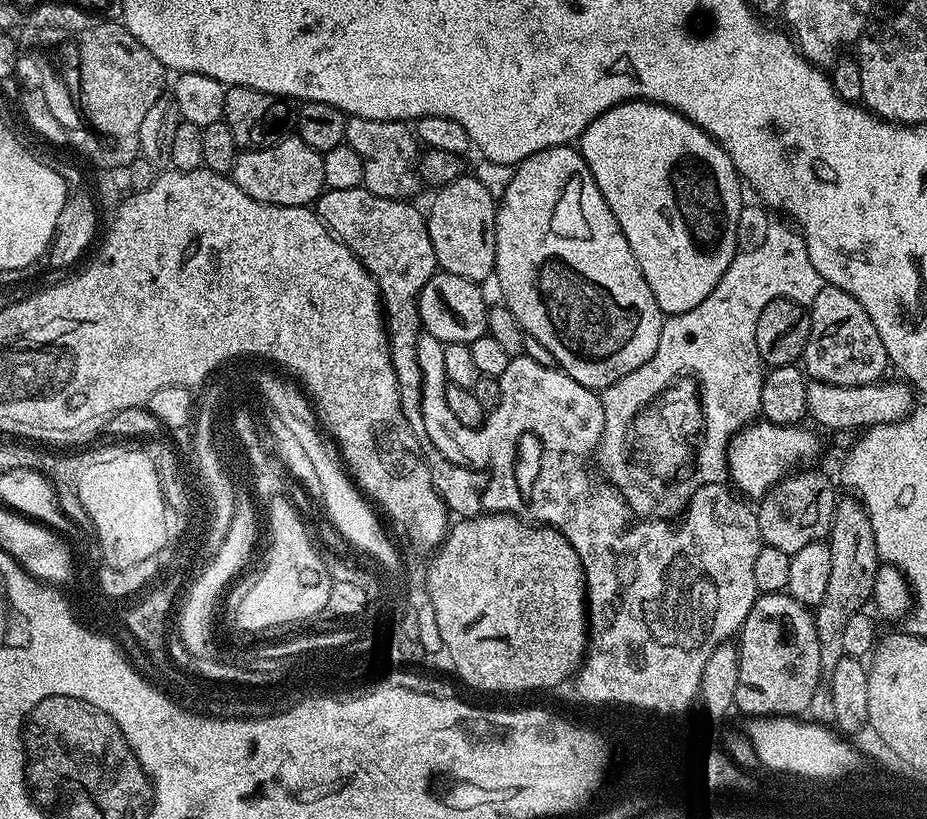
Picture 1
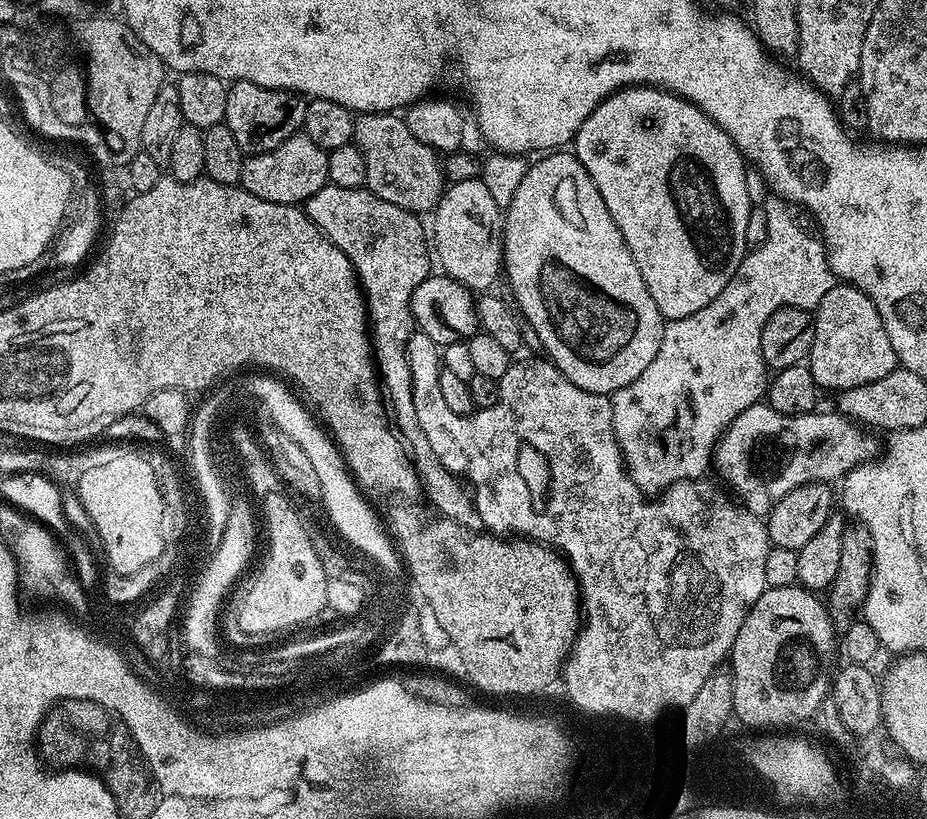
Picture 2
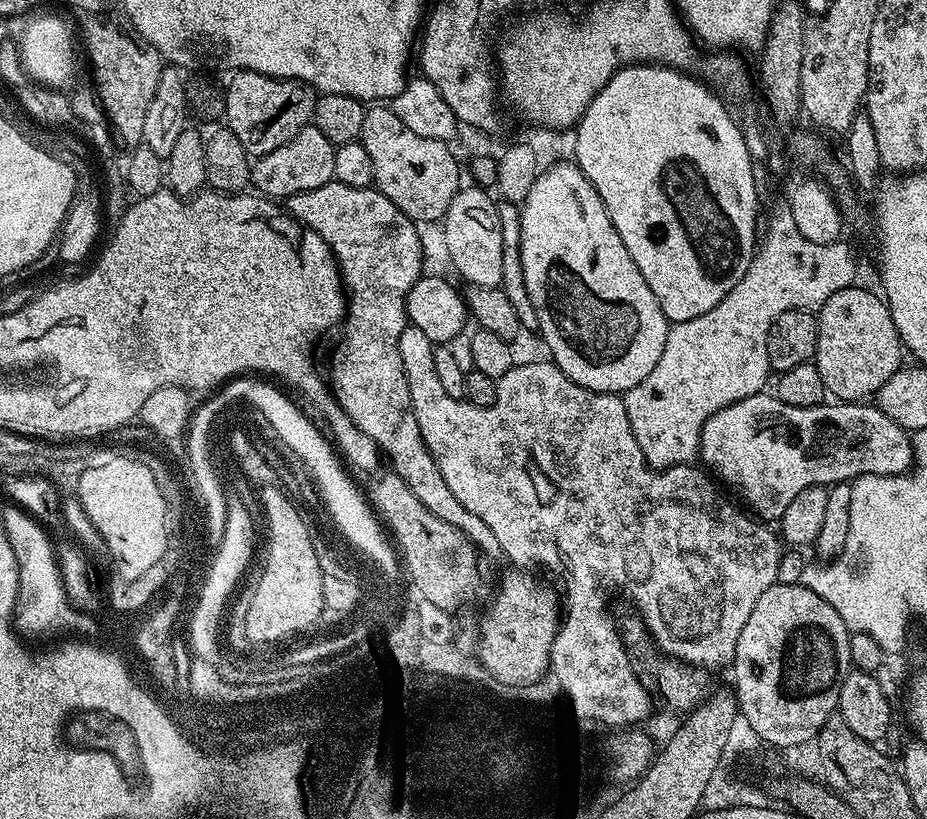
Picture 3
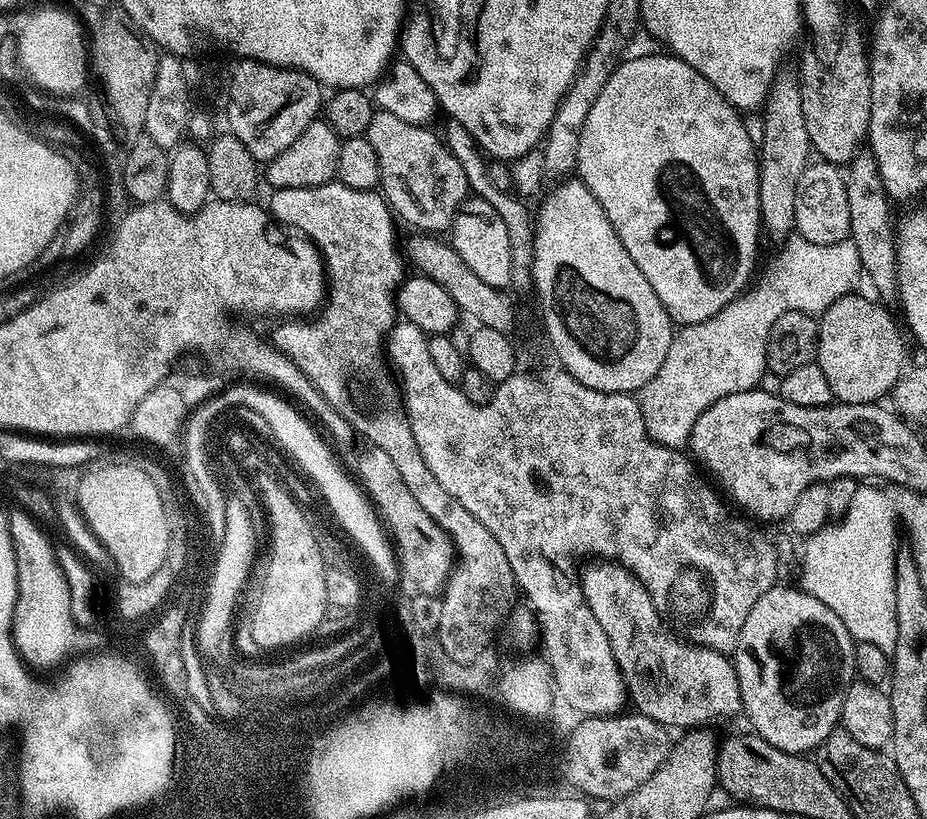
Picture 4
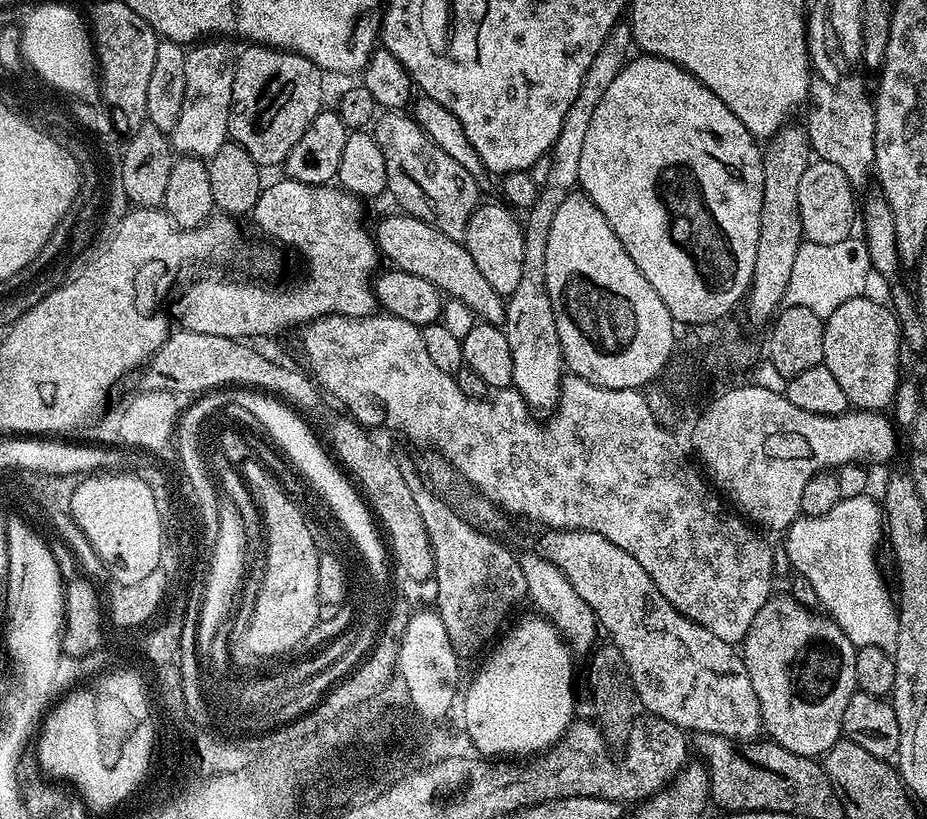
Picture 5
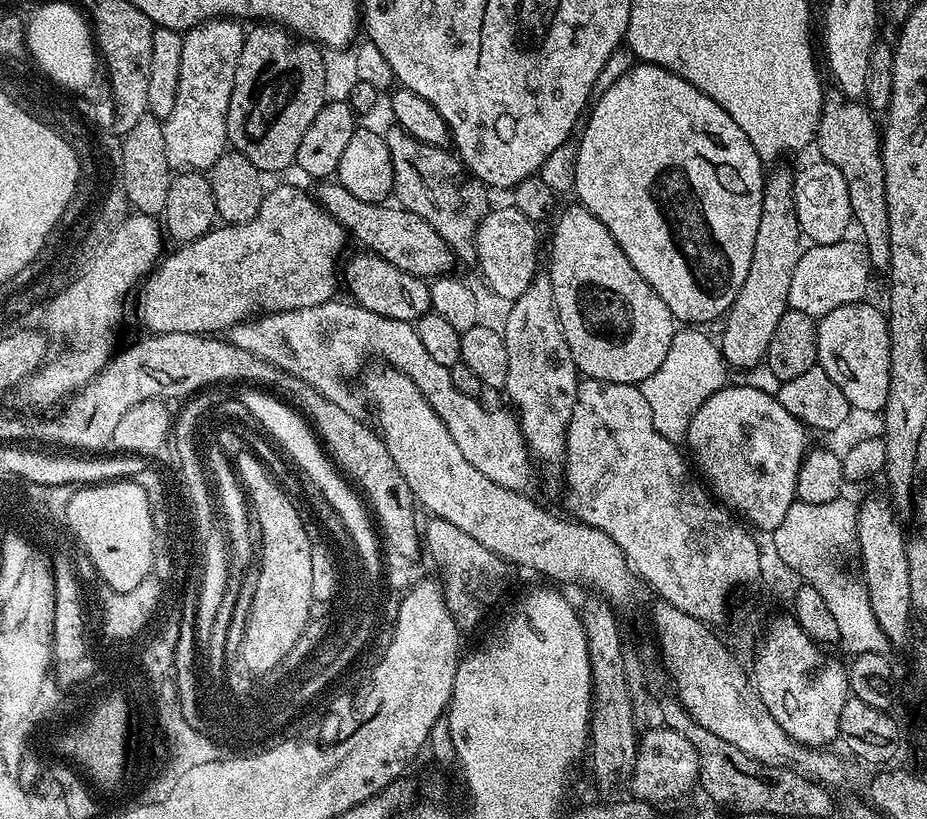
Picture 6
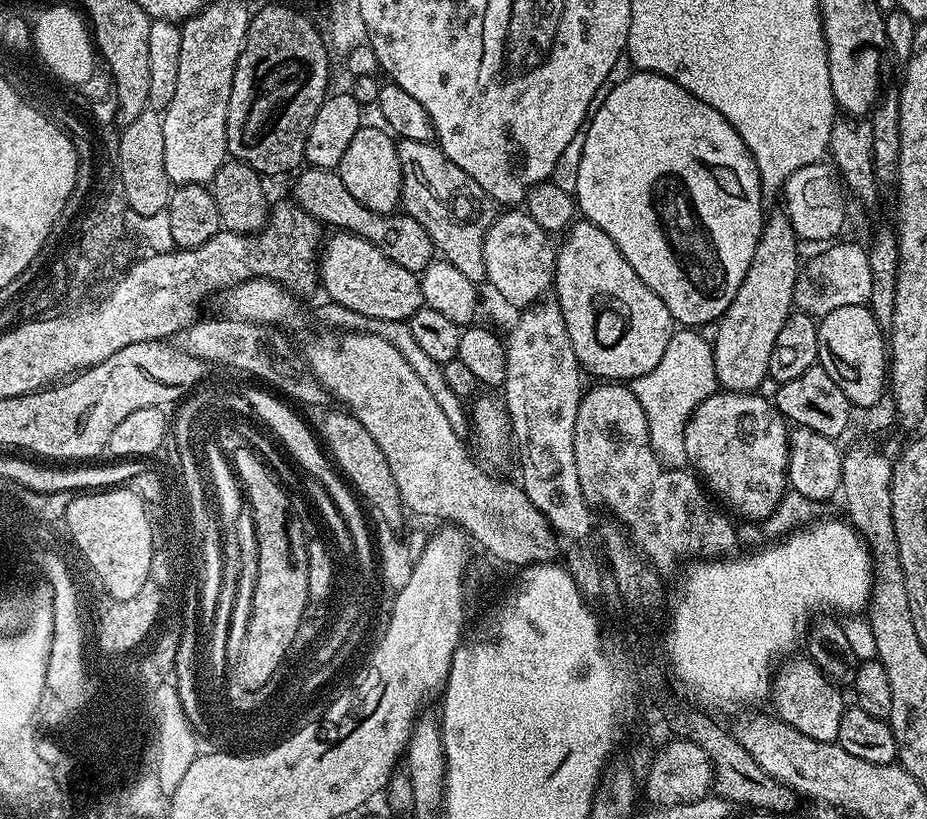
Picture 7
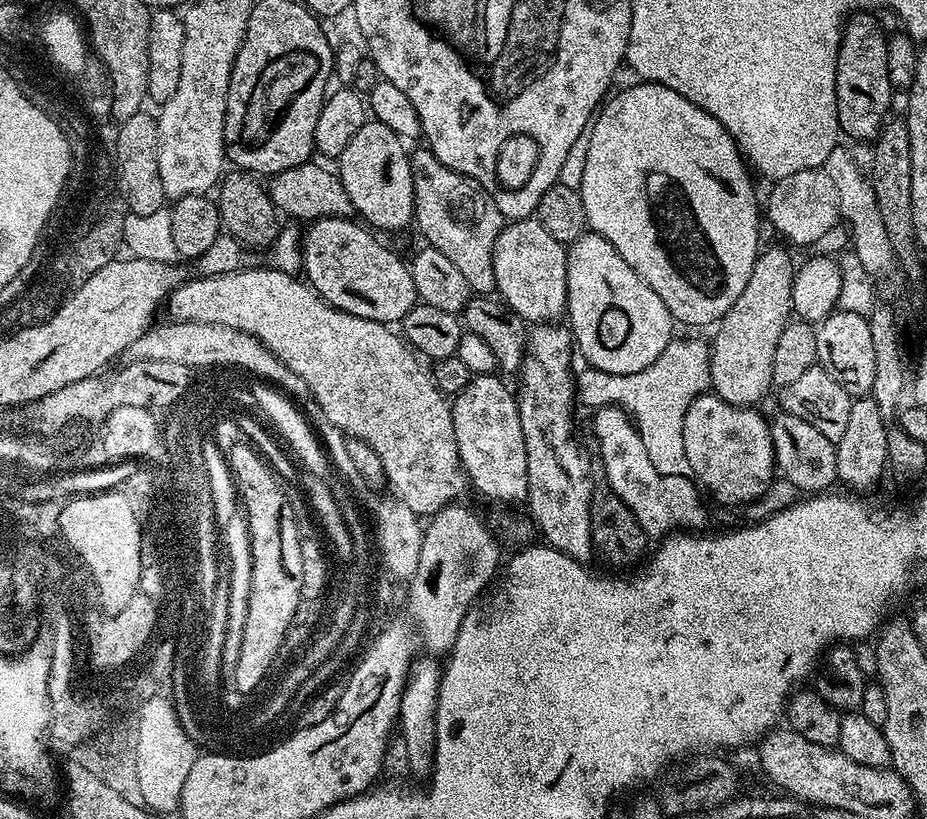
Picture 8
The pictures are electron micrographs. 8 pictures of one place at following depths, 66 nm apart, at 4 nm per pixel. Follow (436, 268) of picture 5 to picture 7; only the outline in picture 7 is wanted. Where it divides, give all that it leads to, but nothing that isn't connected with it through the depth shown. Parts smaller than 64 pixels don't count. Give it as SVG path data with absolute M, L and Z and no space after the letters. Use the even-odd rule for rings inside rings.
M308 166L296 178L291 199L302 210L306 210L306 214L319 220L321 225L328 227L329 224L329 229L353 232L358 238L366 238L366 242L378 246L378 250L382 250L390 262L398 262L402 270L420 274L437 255L436 247L432 244L430 234L426 234L422 222L407 214L375 212L362 206L362 202L358 202L358 198L346 190L346 182L342 182L339 171Z

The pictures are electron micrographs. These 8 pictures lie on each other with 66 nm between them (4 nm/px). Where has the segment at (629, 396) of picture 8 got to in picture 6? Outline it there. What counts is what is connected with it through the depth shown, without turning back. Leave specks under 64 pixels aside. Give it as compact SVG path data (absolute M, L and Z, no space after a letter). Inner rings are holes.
M684 326L677 330L672 335L670 350L662 366L658 366L658 370L654 370L654 374L639 385L646 402L650 402L654 430L658 430L658 434L671 444L679 445L687 441L690 422L694 414L698 414L698 406L702 406L710 394L722 390L729 383L730 365L724 361L719 343L704 332L707 331L696 326Z

